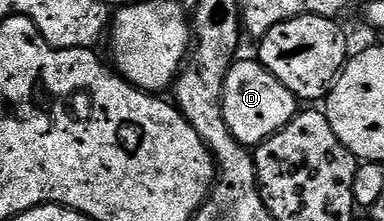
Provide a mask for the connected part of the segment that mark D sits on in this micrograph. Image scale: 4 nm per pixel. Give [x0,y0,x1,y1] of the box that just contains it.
[220,58,298,149]

